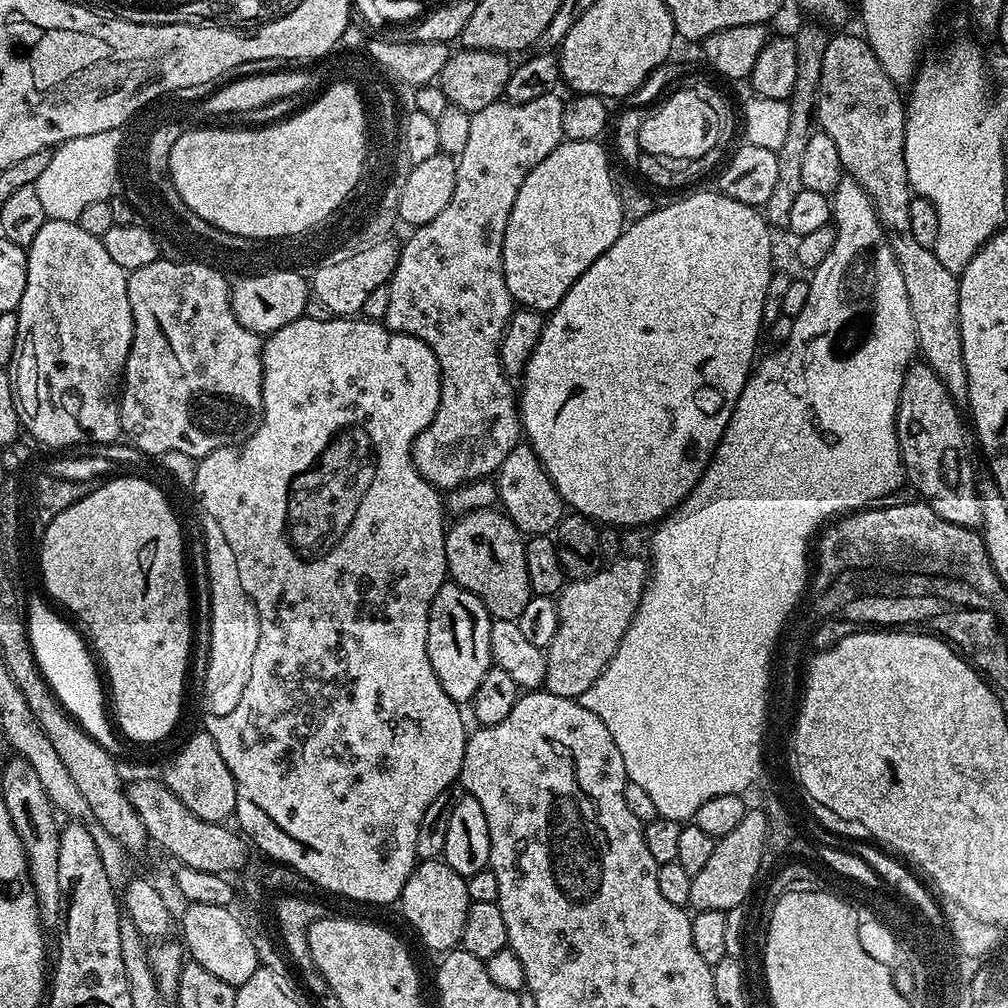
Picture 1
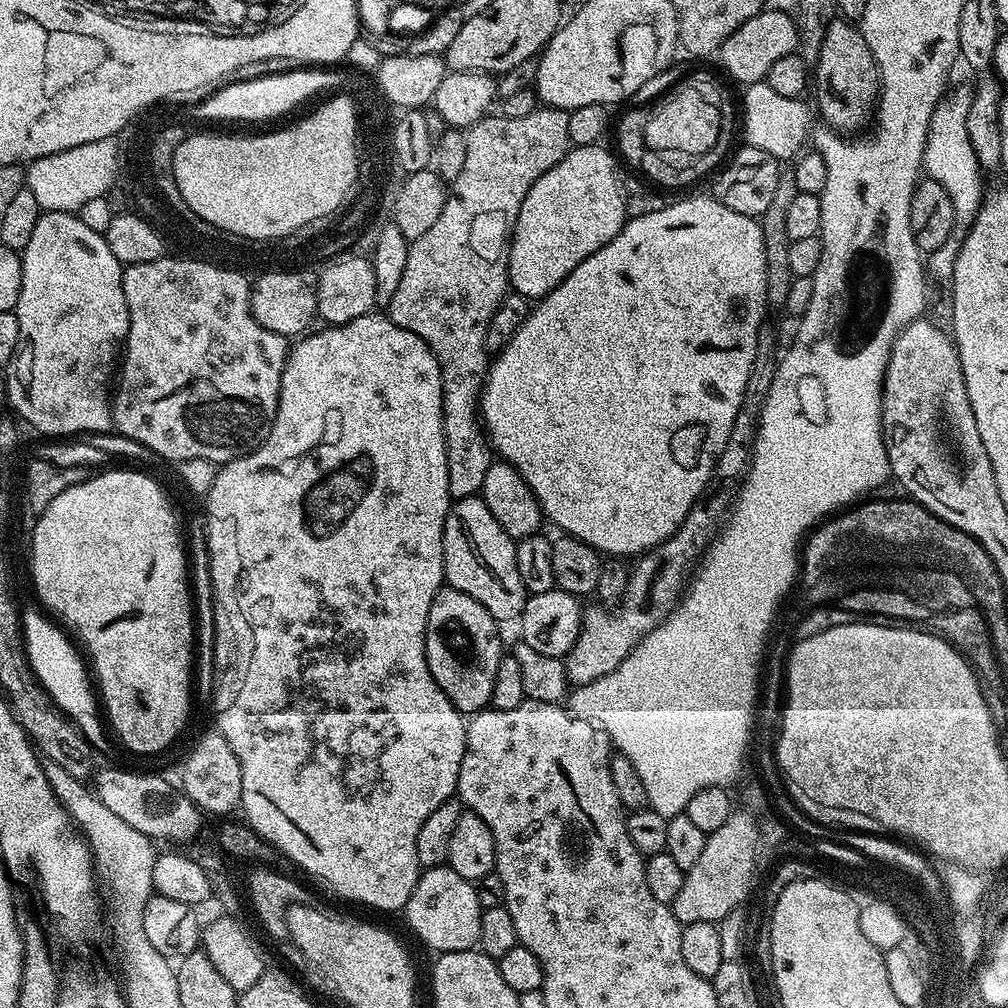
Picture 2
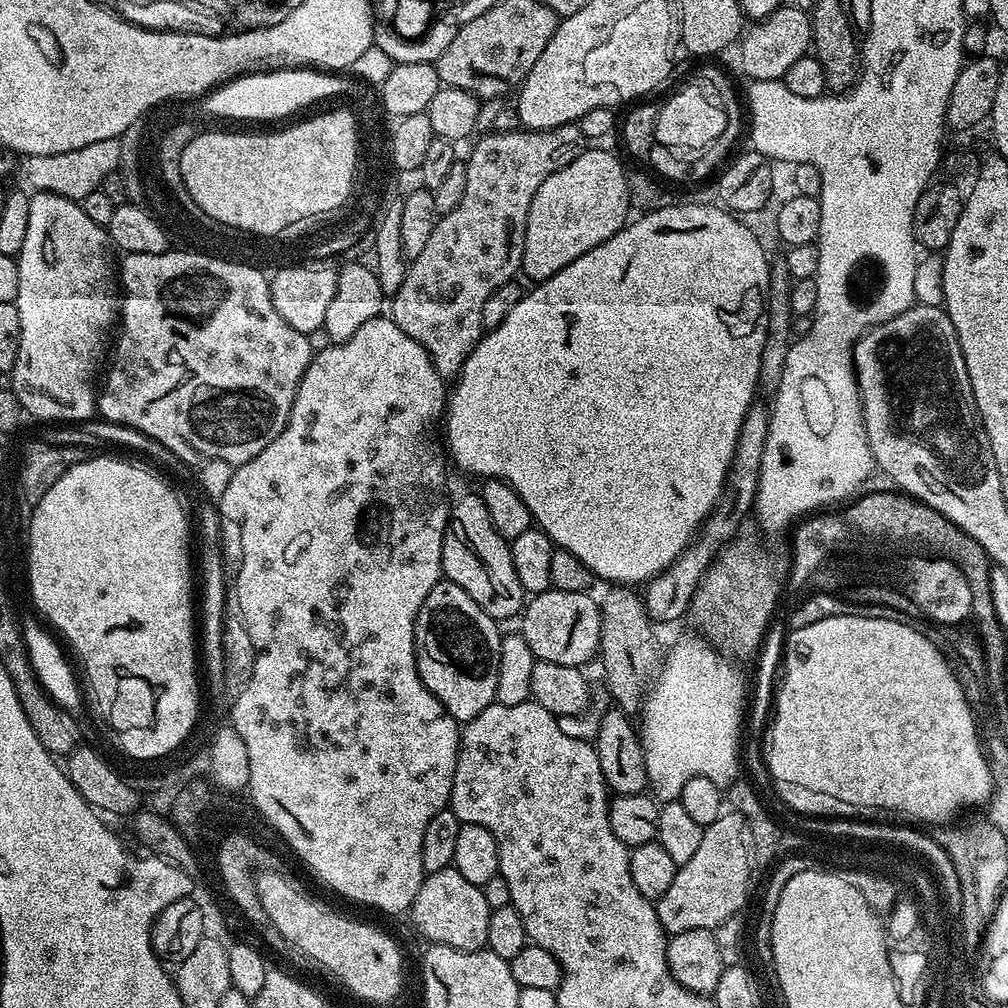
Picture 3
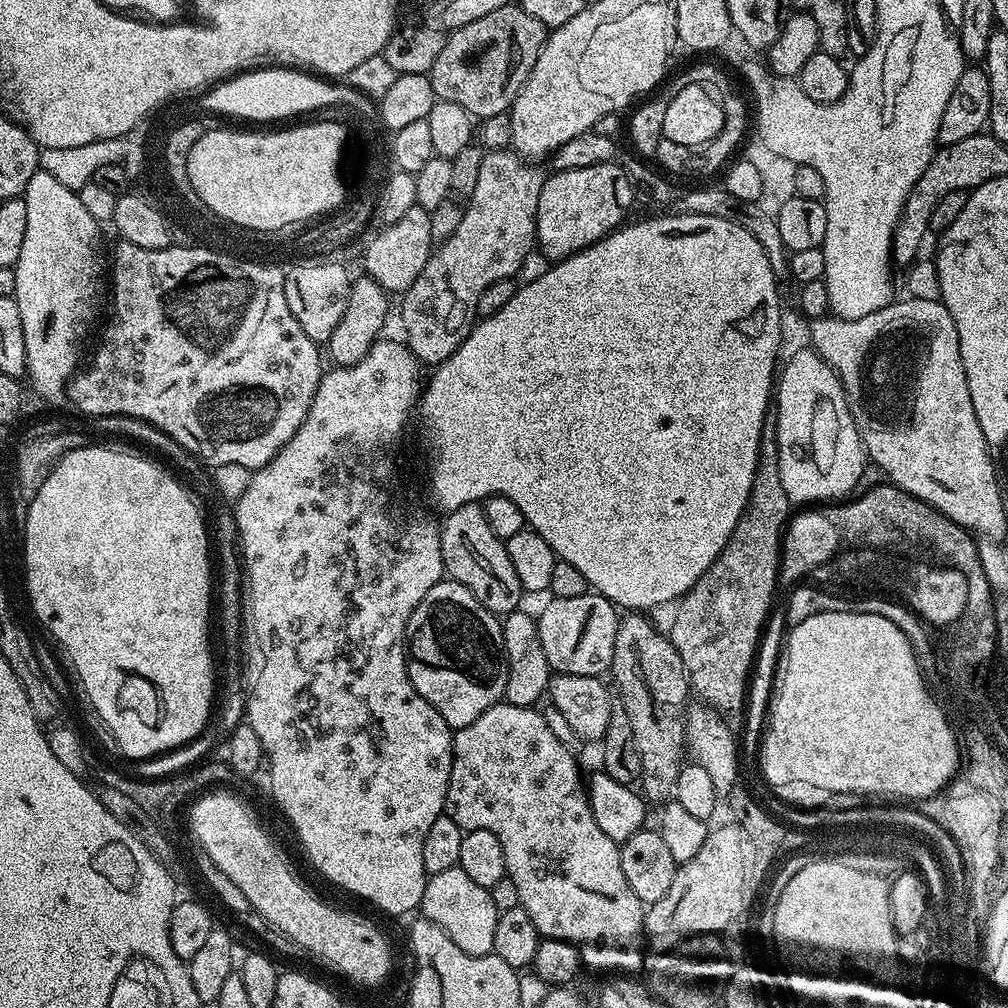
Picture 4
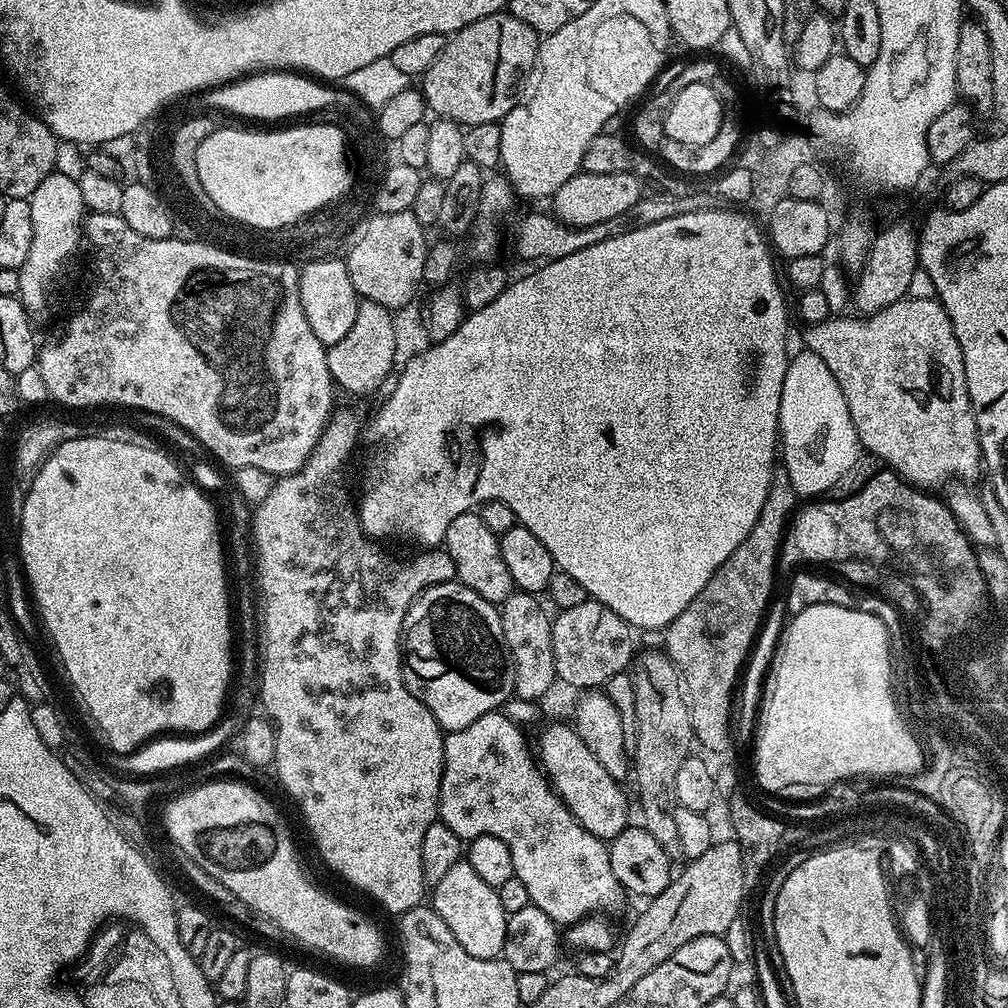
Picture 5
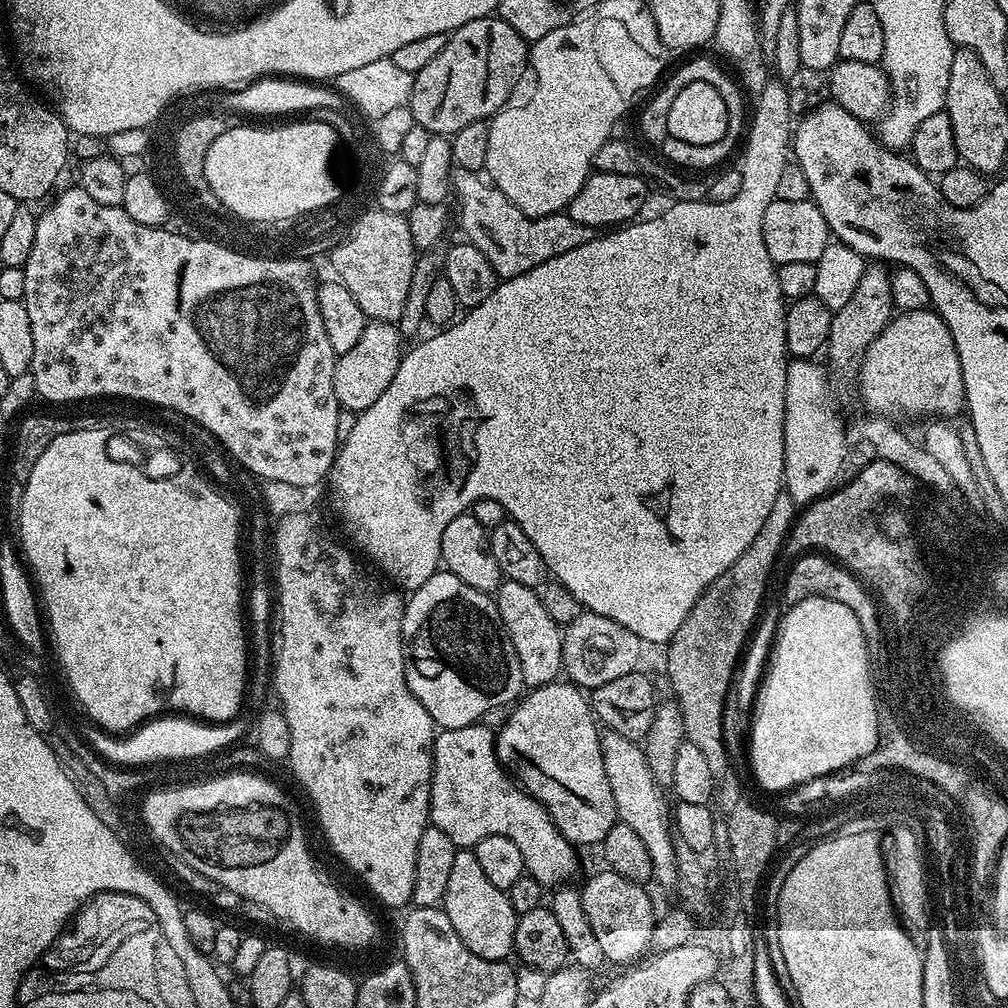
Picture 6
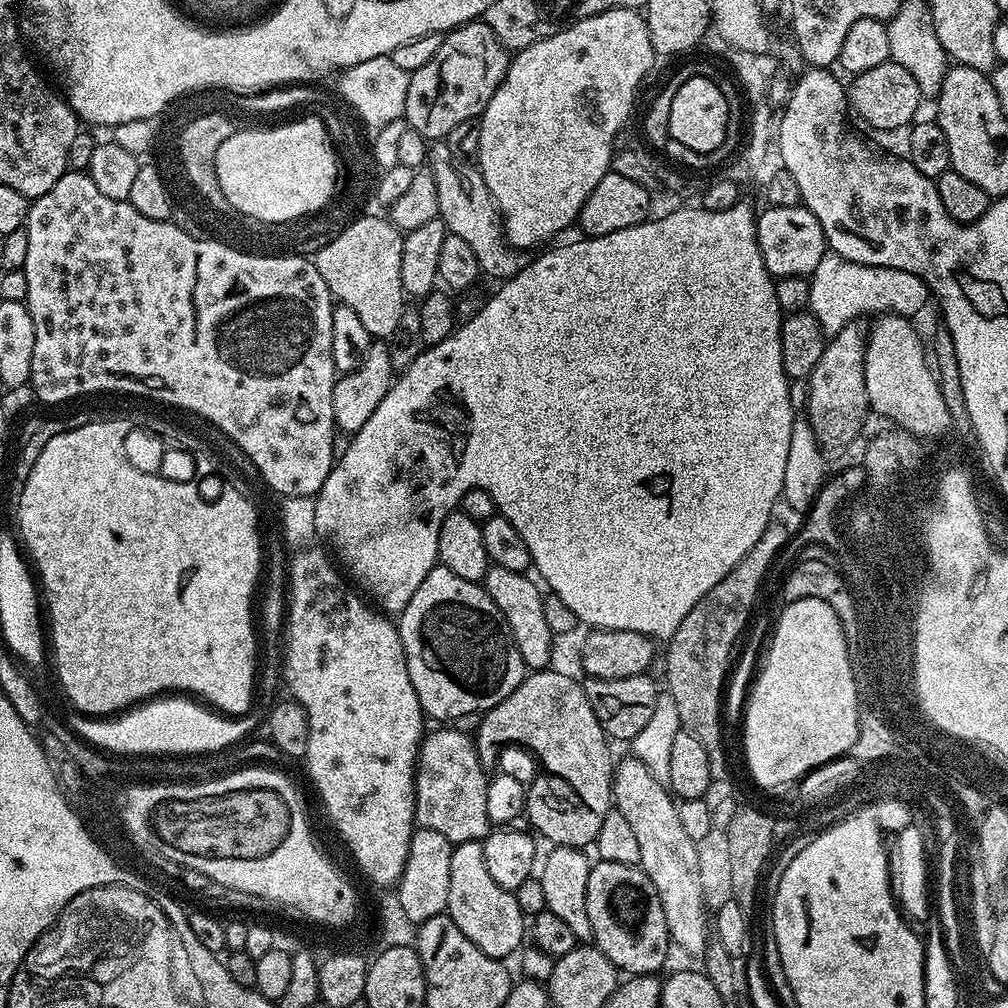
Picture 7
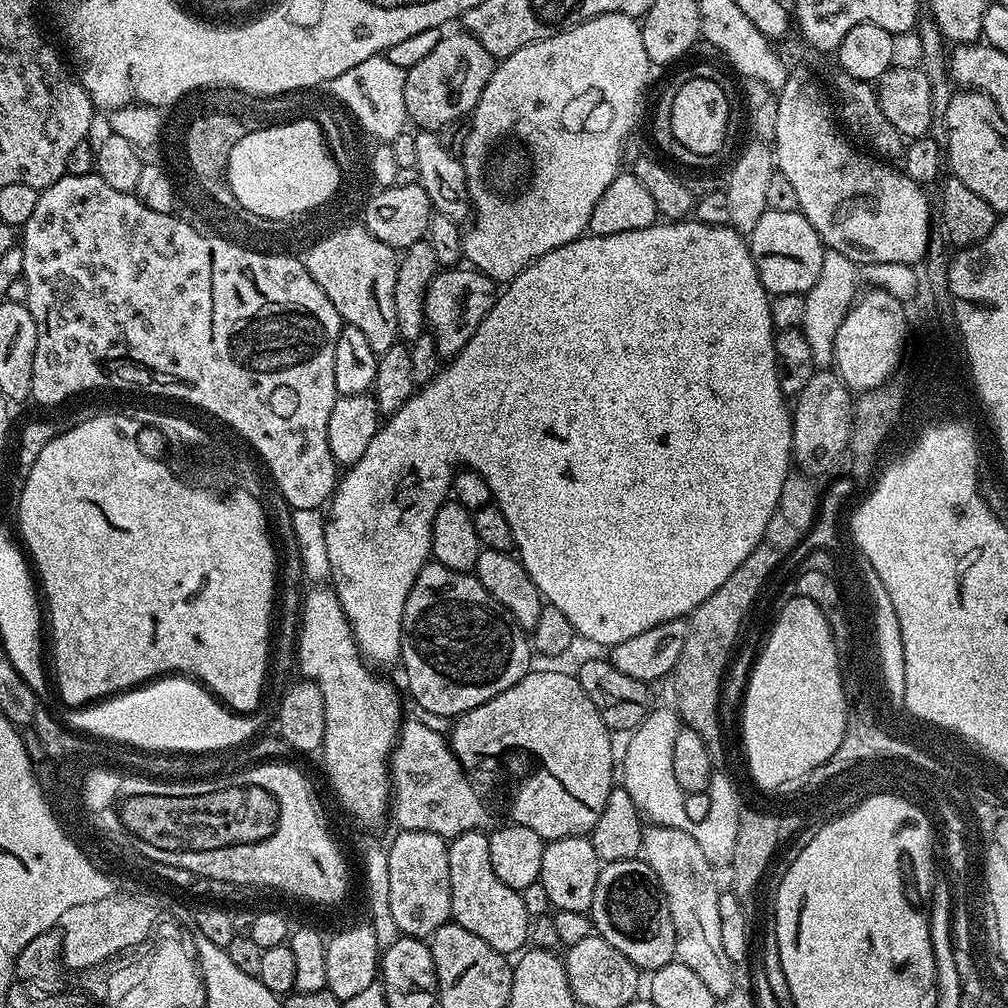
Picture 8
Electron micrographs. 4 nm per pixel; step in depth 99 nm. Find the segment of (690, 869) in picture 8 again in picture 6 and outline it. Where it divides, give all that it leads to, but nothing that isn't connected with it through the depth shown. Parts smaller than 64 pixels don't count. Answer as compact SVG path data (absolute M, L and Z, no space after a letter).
M605 731L600 738L602 766L606 766L606 778L610 778L610 794L614 794L614 806L619 823L631 826L642 838L646 850L650 850L653 877L664 884L676 879L676 855L674 832L670 827L670 808L660 797L661 785L646 766L646 754L637 741L622 738L622 734Z

